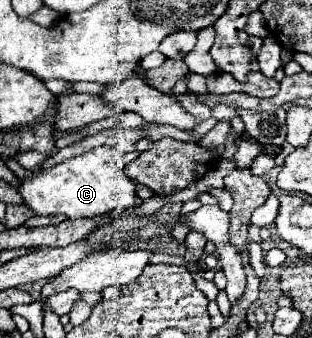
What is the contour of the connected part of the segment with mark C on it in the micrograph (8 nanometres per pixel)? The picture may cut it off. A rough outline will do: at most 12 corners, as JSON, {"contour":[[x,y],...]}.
{"contour":[[95,147],[23,179],[37,215],[135,207],[123,155]]}

